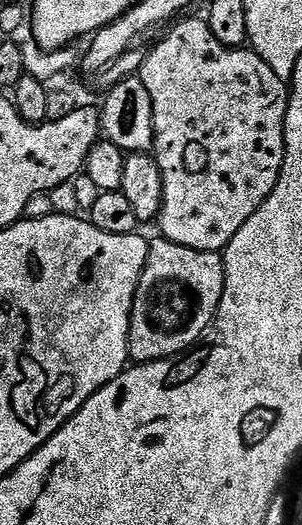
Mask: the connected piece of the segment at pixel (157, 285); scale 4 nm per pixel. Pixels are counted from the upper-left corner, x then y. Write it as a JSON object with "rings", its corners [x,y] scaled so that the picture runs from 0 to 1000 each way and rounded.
{"rings":[[[510,455],[440,570],[427,623],[427,684],[460,693],[563,686],[636,665],[689,632],[745,550],[745,497],[732,480],[675,480]]]}

